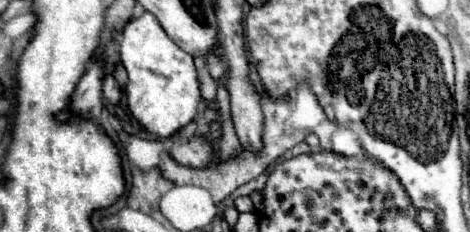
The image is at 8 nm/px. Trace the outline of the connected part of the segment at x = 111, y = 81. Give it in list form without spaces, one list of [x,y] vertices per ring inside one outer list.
[[[107,74],[107,76],[103,78],[103,96],[105,96],[111,104],[117,104],[117,102],[121,100],[121,86],[117,84],[117,80],[115,80],[111,74]]]

